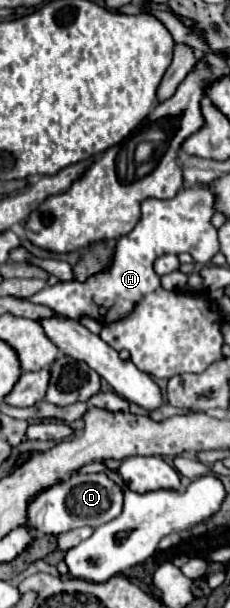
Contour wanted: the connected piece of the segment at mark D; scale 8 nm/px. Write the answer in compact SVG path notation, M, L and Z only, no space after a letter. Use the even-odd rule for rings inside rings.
M105 473L71 475L45 491L37 493L27 501L27 523L25 527L37 529L45 535L59 535L77 527L99 527L115 519L123 509L123 489L113 483Z

